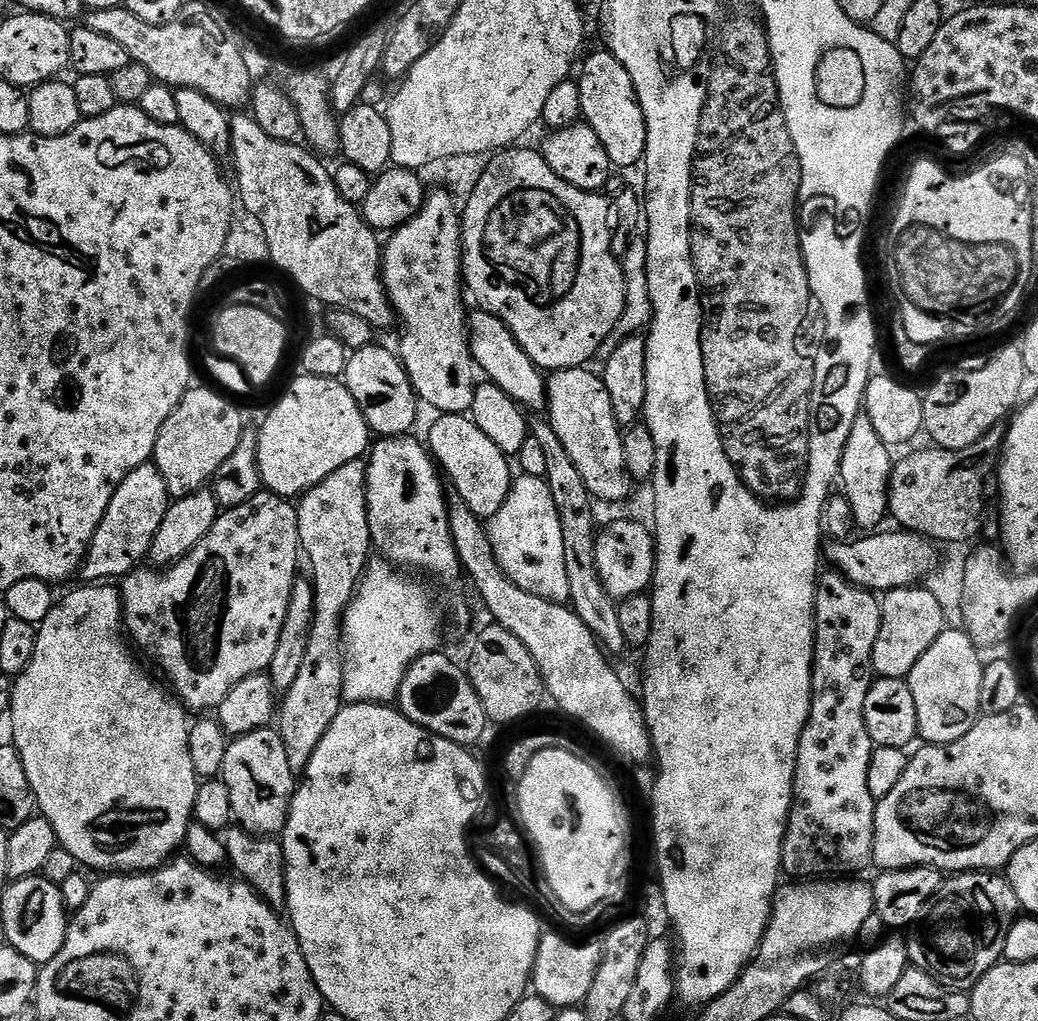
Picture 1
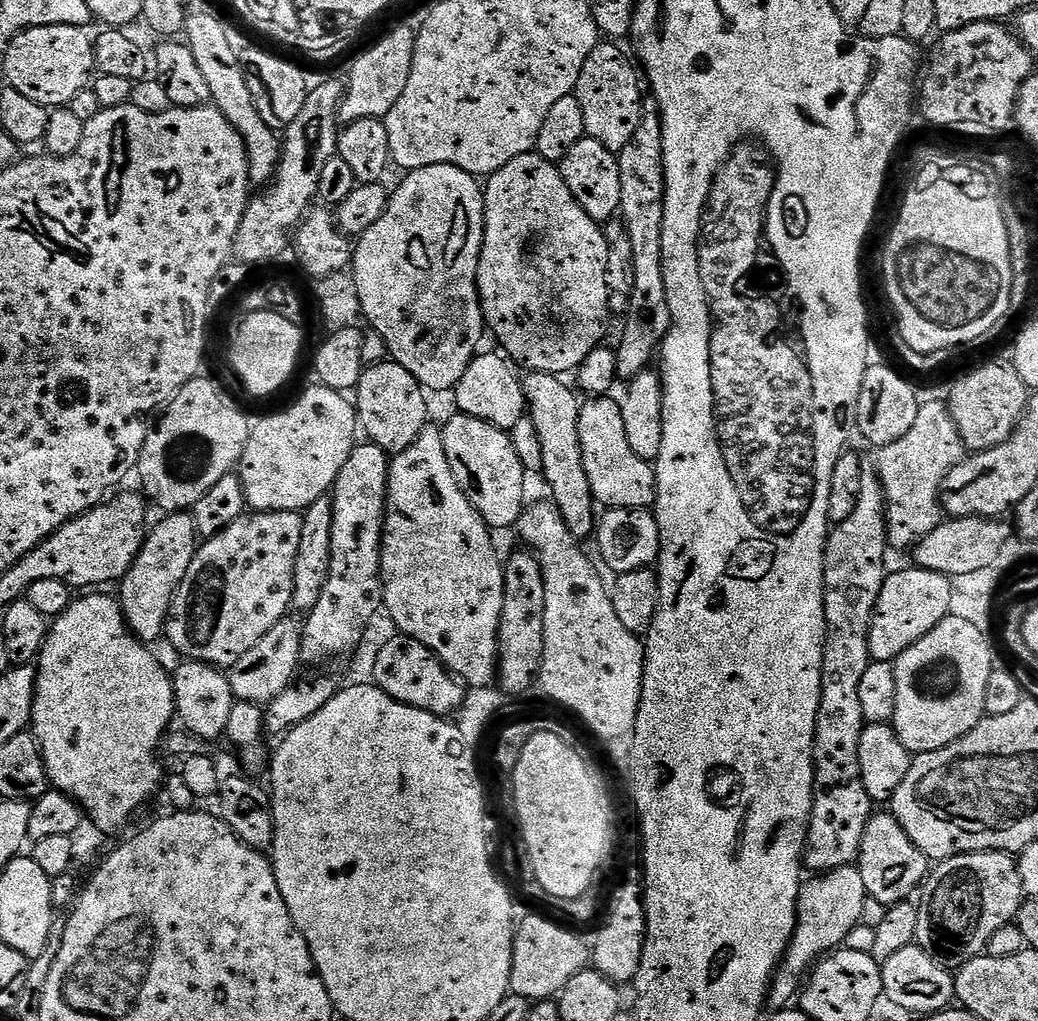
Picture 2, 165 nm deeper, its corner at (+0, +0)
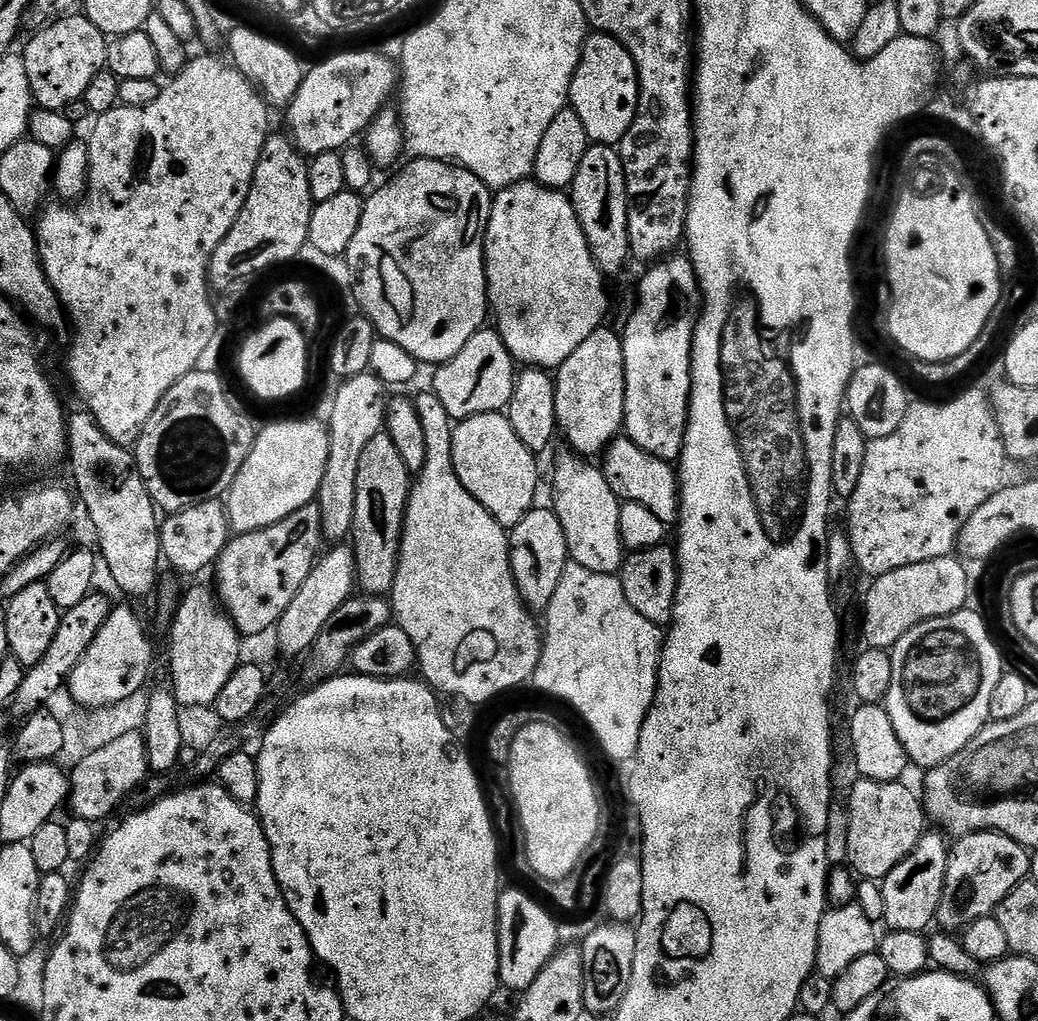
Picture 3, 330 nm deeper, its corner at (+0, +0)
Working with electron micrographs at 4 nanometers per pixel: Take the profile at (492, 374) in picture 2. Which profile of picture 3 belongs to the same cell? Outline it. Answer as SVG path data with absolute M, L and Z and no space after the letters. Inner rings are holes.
M481 330L466 342L466 346L462 346L462 350L458 350L458 354L454 354L454 358L435 369L432 391L442 398L446 414L459 422L478 414L504 412L512 397L517 375L513 358L506 350L500 333Z

